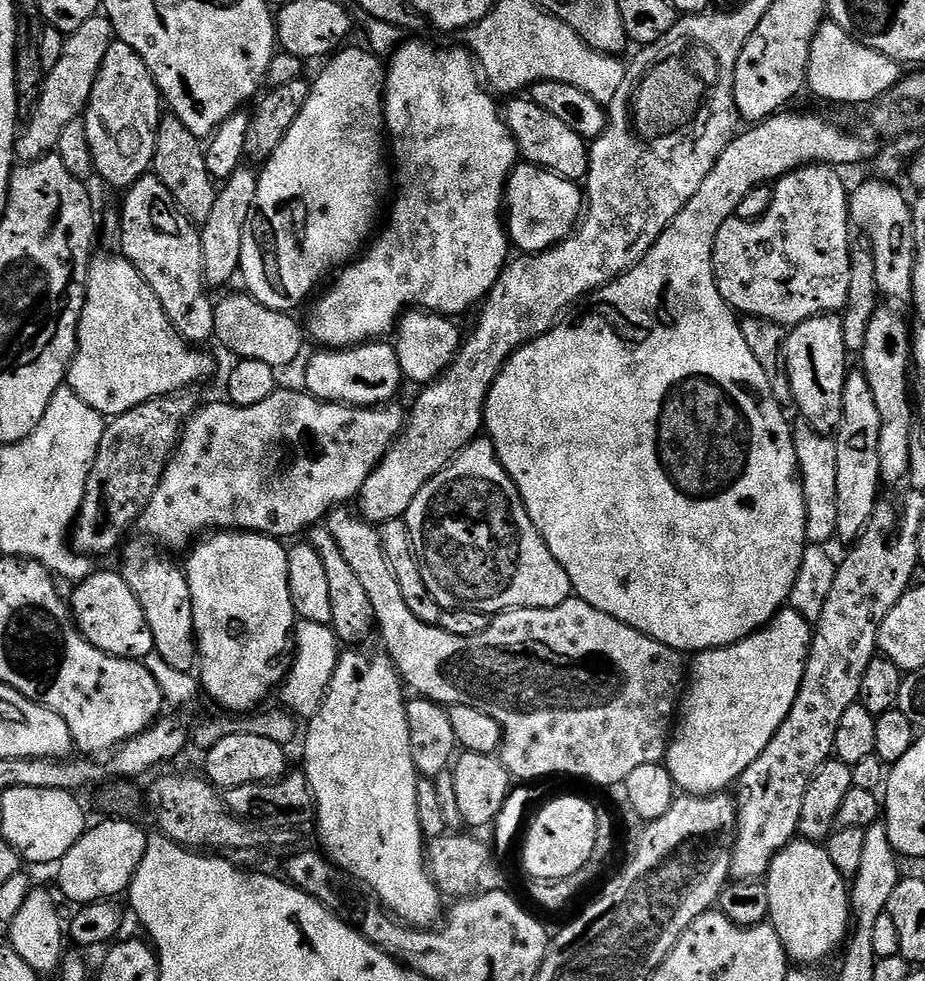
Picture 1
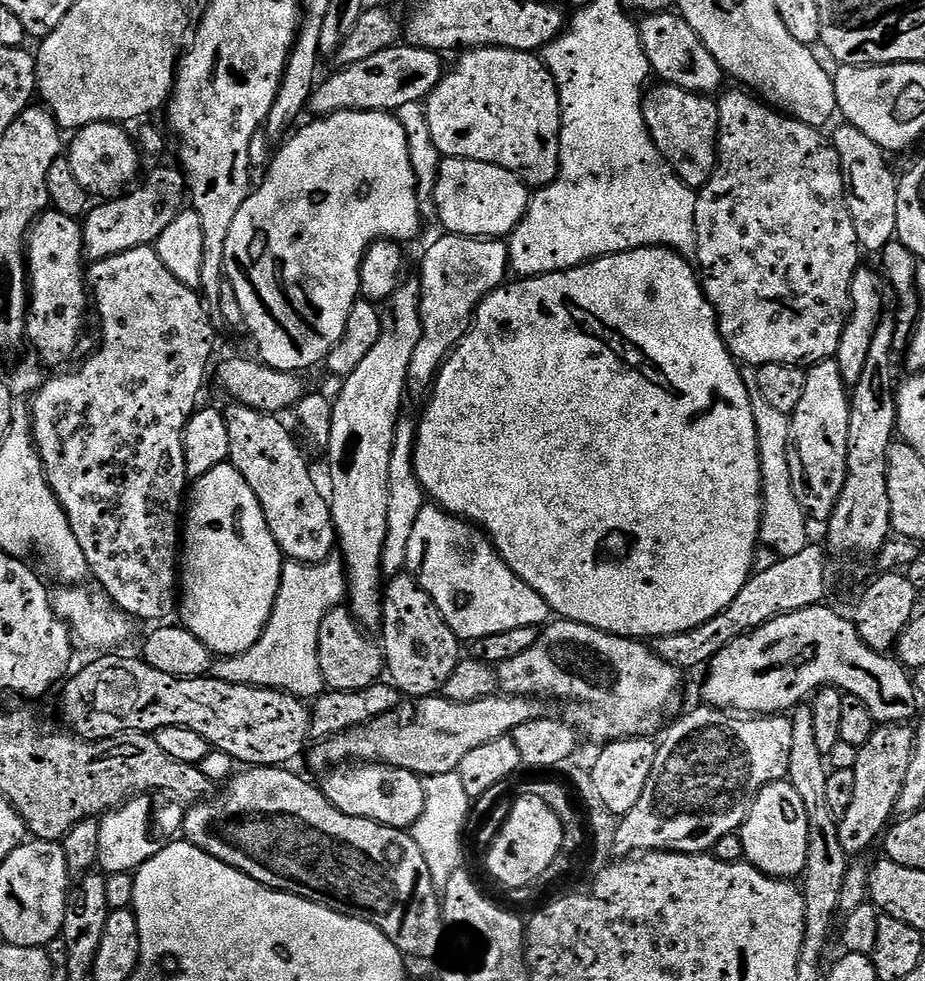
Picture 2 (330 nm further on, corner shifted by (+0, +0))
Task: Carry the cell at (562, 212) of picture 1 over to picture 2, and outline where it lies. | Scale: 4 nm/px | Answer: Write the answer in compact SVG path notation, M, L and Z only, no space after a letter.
M449 156L441 159L436 183L436 210L435 215L440 216L444 223L443 231L457 236L478 236L481 238L508 238L512 231L522 222L528 213L530 199L529 185L525 184L510 170L502 170L502 166L494 166L486 162L474 162Z

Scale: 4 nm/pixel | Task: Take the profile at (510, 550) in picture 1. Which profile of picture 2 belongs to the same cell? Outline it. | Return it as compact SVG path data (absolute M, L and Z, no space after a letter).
M425 506L418 514L418 522L414 522L414 534L410 534L408 546L412 550L416 550L416 547L424 548L424 557L420 560L418 571L420 585L426 594L430 594L445 624L461 641L486 638L486 634L502 634L502 630L518 630L518 626L540 628L549 623L550 609L542 594L522 582L522 578L500 556L499 549L488 533L472 521L439 506Z

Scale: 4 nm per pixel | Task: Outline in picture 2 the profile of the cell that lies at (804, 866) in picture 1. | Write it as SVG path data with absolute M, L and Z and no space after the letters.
M787 779L767 784L758 793L755 802L752 803L750 814L741 826L738 835L742 838L744 860L753 864L758 871L777 878L803 877L806 866L806 848L810 846L810 822L806 818L806 806L802 802L802 797L798 795L798 790L794 790L794 786L789 784Z

